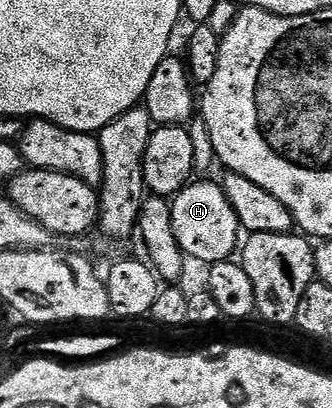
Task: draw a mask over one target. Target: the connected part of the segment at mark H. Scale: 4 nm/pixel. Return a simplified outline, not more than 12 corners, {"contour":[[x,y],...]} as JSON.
{"contour":[[220,182],[172,196],[184,256],[232,260],[241,221]]}

